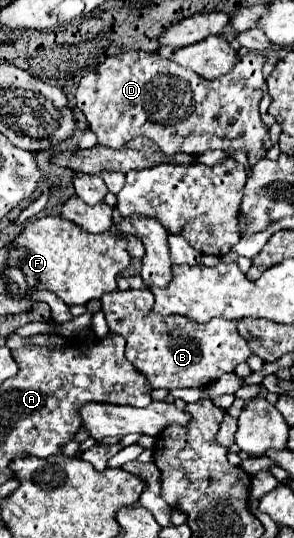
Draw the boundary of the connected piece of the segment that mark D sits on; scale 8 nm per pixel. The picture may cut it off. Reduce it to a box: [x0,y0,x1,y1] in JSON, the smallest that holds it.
[77,51,269,157]

